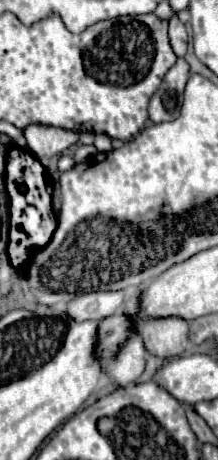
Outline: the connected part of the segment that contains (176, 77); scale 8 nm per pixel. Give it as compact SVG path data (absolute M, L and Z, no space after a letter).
M177 59L177 63L167 71L161 87L151 97L151 103L149 103L149 119L153 123L177 119L189 73L191 71L189 71L189 65L185 59Z

